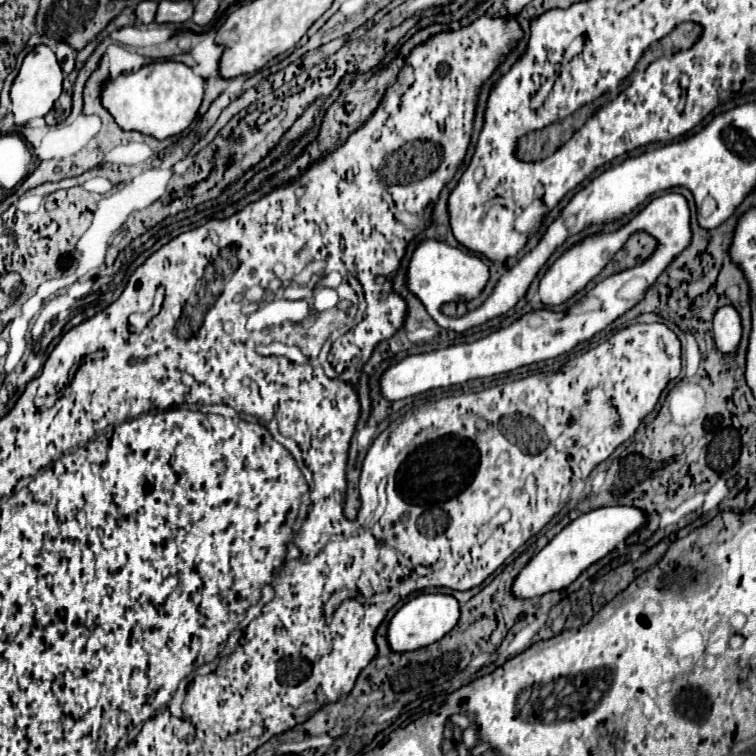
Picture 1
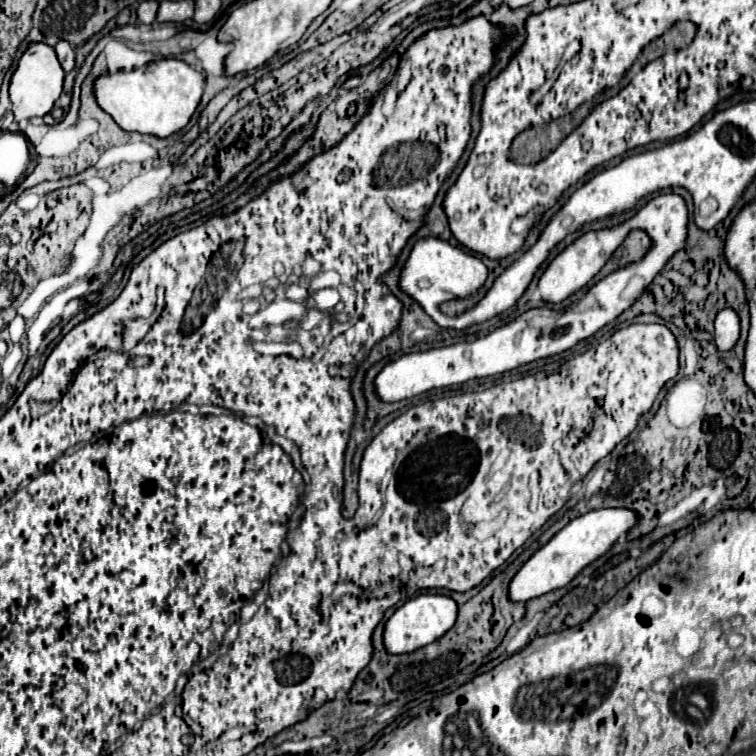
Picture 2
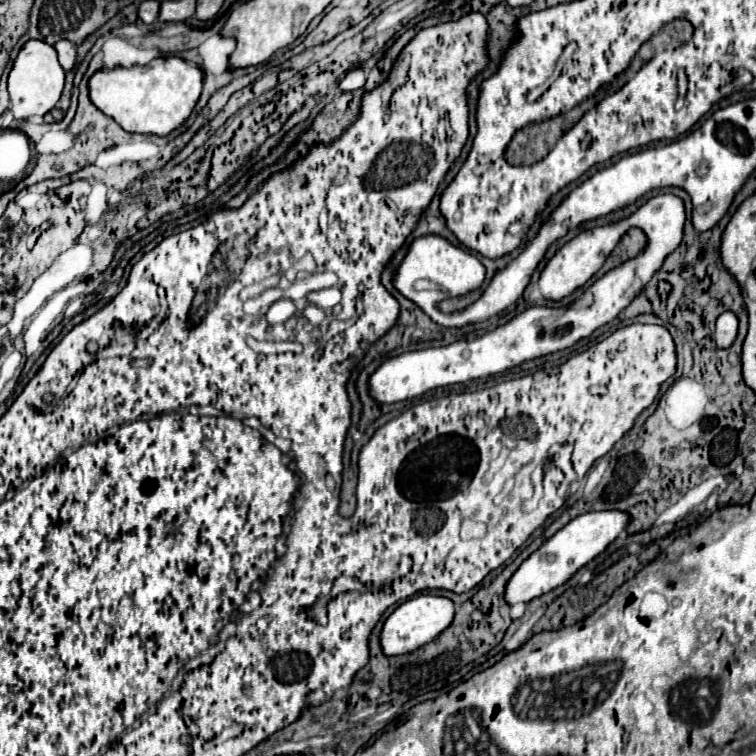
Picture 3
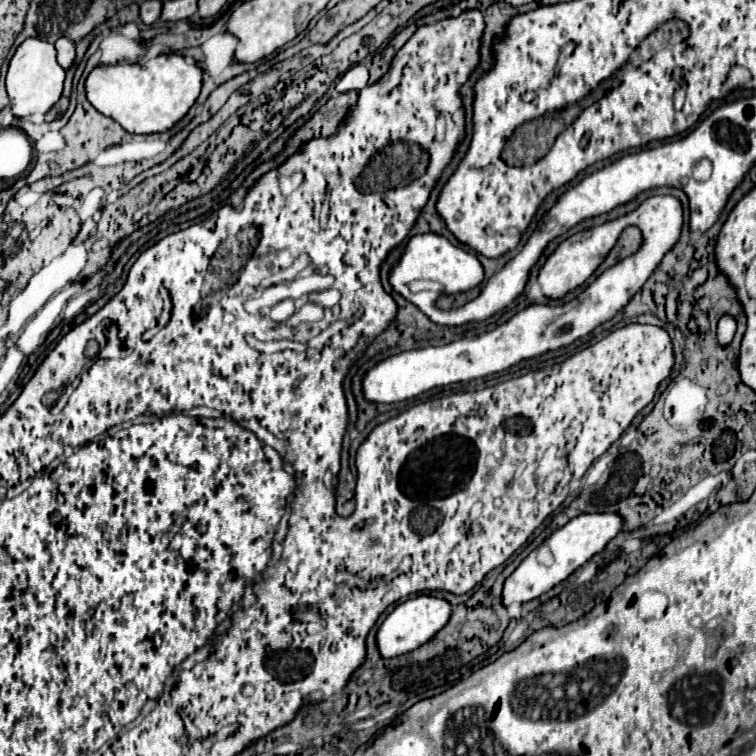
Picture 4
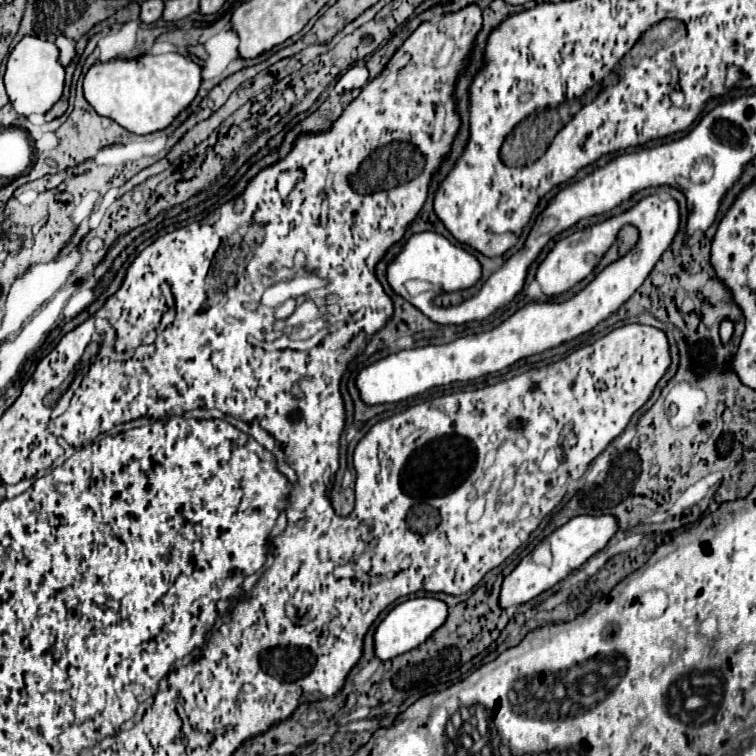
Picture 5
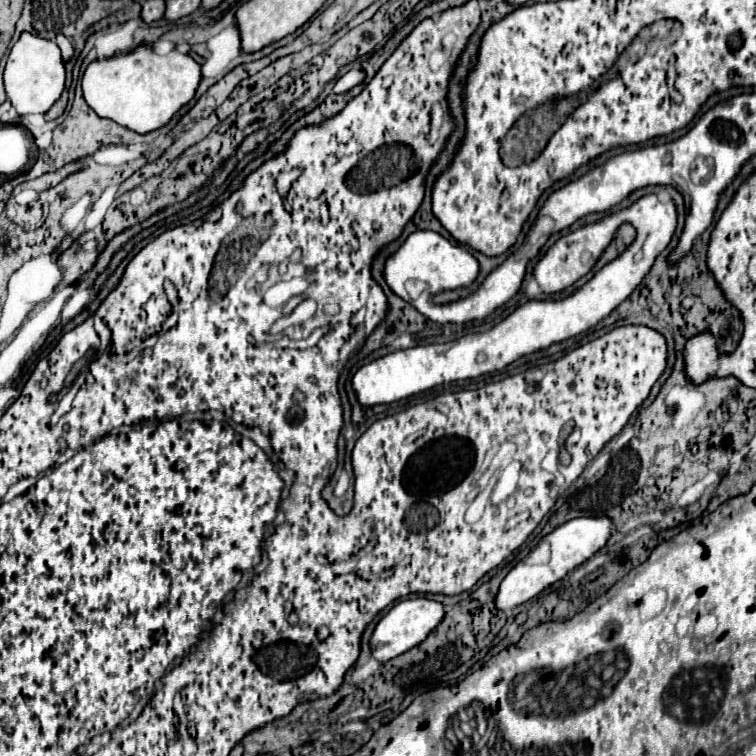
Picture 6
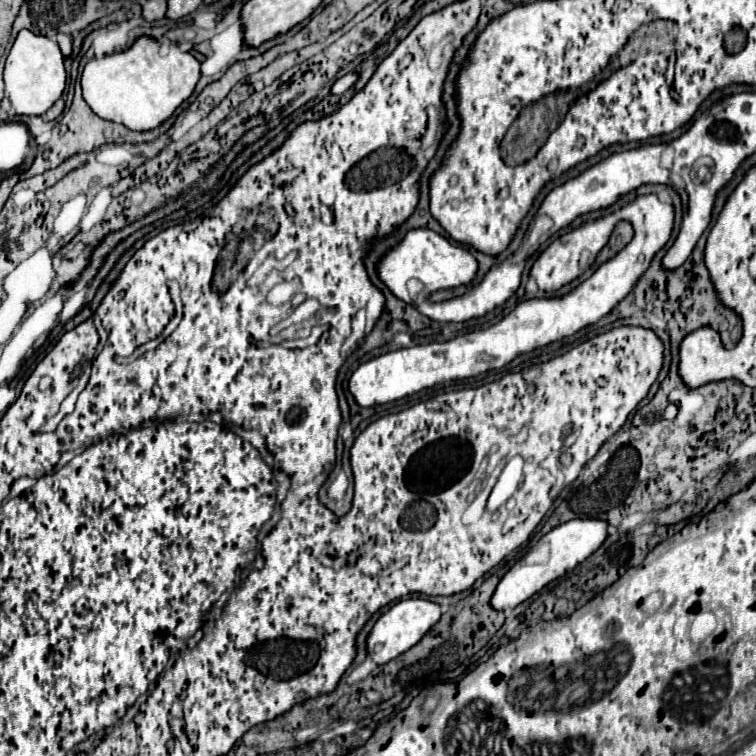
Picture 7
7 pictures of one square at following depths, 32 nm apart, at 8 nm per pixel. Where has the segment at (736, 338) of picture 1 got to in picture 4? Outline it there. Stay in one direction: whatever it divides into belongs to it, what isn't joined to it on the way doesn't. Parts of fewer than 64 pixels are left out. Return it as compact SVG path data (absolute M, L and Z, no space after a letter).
M722 316L718 322L718 342L722 346L730 344L734 338L734 332L736 332L736 320L732 316Z

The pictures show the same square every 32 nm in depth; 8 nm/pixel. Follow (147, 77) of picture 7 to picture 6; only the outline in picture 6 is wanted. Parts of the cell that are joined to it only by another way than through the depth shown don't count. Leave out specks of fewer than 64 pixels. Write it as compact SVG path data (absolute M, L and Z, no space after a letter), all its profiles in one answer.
M142 42L126 54L116 54L116 56L104 58L104 60L90 62L84 76L82 76L82 90L84 90L86 104L98 116L114 120L128 130L146 134L146 132L152 132L152 130L164 126L194 96L198 82L200 82L200 64L192 56L182 54L176 48L166 56L158 56L152 44Z

